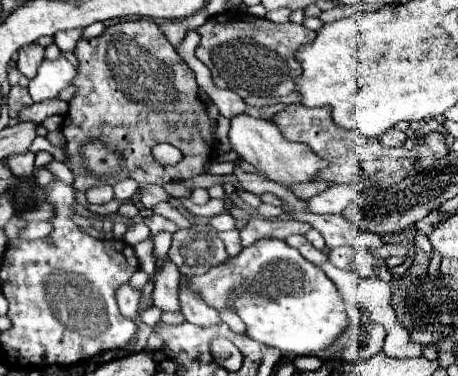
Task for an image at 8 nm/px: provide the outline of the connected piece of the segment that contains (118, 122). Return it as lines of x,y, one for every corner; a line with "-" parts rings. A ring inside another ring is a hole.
136,20
136,22
120,22
106,28
106,32
92,40
78,40
76,58
80,62
78,74
72,80
72,84
78,88
78,94
70,100
70,110
64,116
62,134
66,138
64,154
66,164
74,175
73,186
79,191
86,192
90,187
97,185
98,181
86,172
86,166
82,162
82,156
78,156
78,146
84,138
100,138
110,148
116,148
126,158
124,174
138,182
140,190
130,198
130,202
140,202
142,192
150,184
166,184
172,180
188,180
204,174
204,162
212,160
212,154
216,150
216,124
206,112
206,104
200,102
198,96
198,84
194,72
188,68
188,64
180,58
180,54
172,48
172,44
166,40
164,32
158,28
158,24
150,20
-
168,142
176,148
182,148
184,160
172,168
162,168
152,158
150,150
152,146

